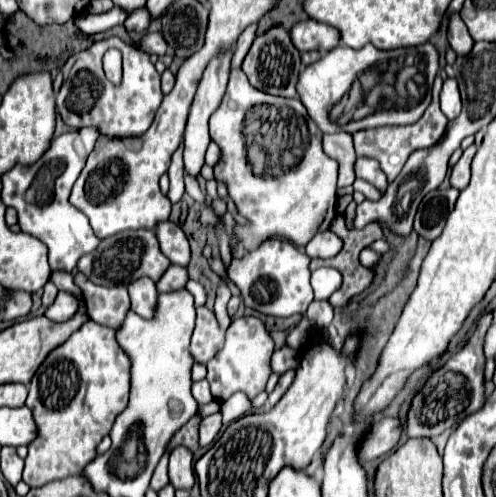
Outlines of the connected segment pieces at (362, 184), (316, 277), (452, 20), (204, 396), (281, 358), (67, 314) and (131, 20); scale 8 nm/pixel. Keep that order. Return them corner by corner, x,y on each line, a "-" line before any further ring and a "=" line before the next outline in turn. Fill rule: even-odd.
356,178
353,183
353,188
355,191
361,192
366,199
371,201
379,200
382,197
381,192
376,187
362,179
=
318,268
318,270
312,272
314,300
326,300
326,298
330,298
332,290
336,288
336,284
332,286
332,280
336,282
336,270
332,270
332,268
=
458,12
450,14
448,18
448,44
454,48
456,54
468,54
468,50
472,50
474,46
474,40
470,38
=
206,380
194,382
194,384
192,384
192,394
194,394
194,398
196,398
198,404
208,404
208,402
212,402
212,394
210,394
210,388
208,388
208,382
206,382
=
280,348
272,354
270,358
270,368
274,374
284,374
286,370
290,368
296,368
298,366
298,358
296,358
296,352
292,348
=
58,292
54,304
46,308
44,316
54,322
64,322
64,320
72,318
72,314
76,314
76,310
78,310
78,298
68,292
=
144,6
144,8
138,8
136,12
132,12
128,16
128,20
124,22
124,26
126,26
128,32
146,32
148,26
150,26
150,12
148,12
148,8

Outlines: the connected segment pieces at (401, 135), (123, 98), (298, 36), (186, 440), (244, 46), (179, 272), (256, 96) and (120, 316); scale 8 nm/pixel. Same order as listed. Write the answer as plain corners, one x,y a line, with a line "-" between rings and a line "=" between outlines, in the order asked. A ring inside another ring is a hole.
439,75
436,76
431,90
432,100
418,122
405,126
385,126
374,128
374,130
354,132
354,134
352,134
352,138
354,138
352,142
354,142
356,156
364,156
364,158
374,158
374,160
378,160
382,172
388,176
388,182
392,182
392,180
396,178
396,174
400,174
400,170
402,170
406,158
410,156
410,152
417,149
428,148
428,146
436,144
436,142
442,138
442,134
444,134
444,130
446,130
446,124
448,124
448,118
444,118
439,103
442,85
442,78
=
106,38
78,54
78,62
74,64
70,76
64,74
64,82
56,98
56,108
64,124
68,124
70,128
80,130
86,126
94,126
104,136
126,138
126,136
140,136
150,128
160,102
162,102
160,74
156,72
148,54
122,42
120,38
-
108,48
118,48
124,54
124,76
120,86
114,86
102,72
102,56
=
300,20
290,30
290,40
300,52
328,52
340,44
340,36
328,24
316,20
=
194,416
184,428
180,428
180,430
176,432
176,436
170,440
170,450
172,450
174,446
178,446
178,444
184,444
184,446
188,446
188,448
194,450
194,448
198,446
198,442
196,442
198,422
200,422
200,416
=
256,22
256,24
250,24
250,26
248,26
248,28
246,28
246,30
240,34
240,38
238,38
238,42
236,42
234,58
232,58
232,68
242,64
244,56
248,54
250,46
252,46
252,42
254,42
254,38
256,38
256,28
258,28
258,22
=
170,264
168,270
162,274
162,278
156,282
158,292
168,292
168,290
178,290
184,288
188,282
188,272
184,266
=
234,68
228,90
210,118
210,138
220,146
220,160
214,166
214,178
216,182
226,184
228,196
234,200
238,214
246,220
246,224
238,224
236,234
232,234
232,254
244,256
274,236
290,240
296,246
306,246
318,230
328,228
336,216
338,162
328,158
320,148
320,130
312,120
308,120
300,100
260,92
250,86
242,68
=
80,272
76,274
74,282
80,286
84,294
90,320
116,330
116,326
120,326
120,322
124,320
126,310
130,308
126,286
112,286
112,288
96,286
88,282

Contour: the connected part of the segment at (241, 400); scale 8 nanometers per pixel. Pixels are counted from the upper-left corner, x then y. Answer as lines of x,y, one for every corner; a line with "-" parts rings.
234,394
230,400
226,400
220,406
220,414
222,414
222,426
226,428
228,424
232,424
234,420
242,418
244,414
250,412
250,400
246,400
242,394

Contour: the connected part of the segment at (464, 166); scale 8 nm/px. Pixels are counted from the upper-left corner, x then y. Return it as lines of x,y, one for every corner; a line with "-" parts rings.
472,144
470,148
466,148
460,156
460,160
454,164
452,168
452,174
450,174
450,184
458,190
462,190
464,186
468,186
468,180
470,180
470,164
472,164
472,158
476,154
476,146

